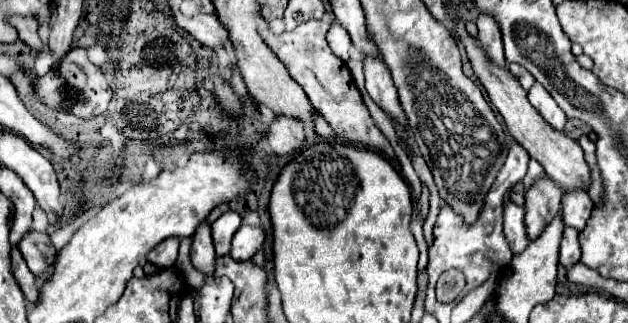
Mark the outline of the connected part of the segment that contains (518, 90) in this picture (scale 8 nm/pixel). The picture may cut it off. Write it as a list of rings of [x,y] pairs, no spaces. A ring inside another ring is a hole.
[[[458,23],[458,35],[460,35],[460,41],[466,47],[468,59],[472,63],[472,67],[474,67],[474,73],[476,73],[478,81],[484,85],[492,105],[504,117],[510,135],[528,151],[528,155],[532,159],[536,159],[544,167],[546,175],[552,181],[562,185],[564,191],[570,191],[570,189],[576,189],[576,187],[588,189],[588,185],[590,185],[590,169],[588,169],[588,165],[584,161],[584,153],[582,153],[580,145],[574,139],[570,139],[568,135],[564,135],[562,131],[556,131],[552,125],[548,125],[542,119],[542,115],[530,105],[530,101],[526,97],[526,91],[520,87],[516,77],[512,77],[508,73],[508,69],[500,71],[500,67],[492,67],[492,63],[488,63],[488,59],[484,59],[484,51],[480,51],[480,41],[472,39],[466,33],[464,23]]]

